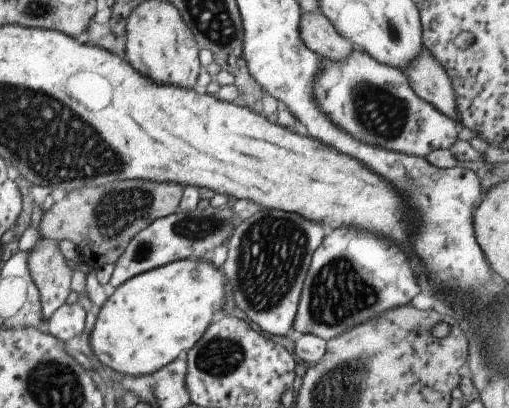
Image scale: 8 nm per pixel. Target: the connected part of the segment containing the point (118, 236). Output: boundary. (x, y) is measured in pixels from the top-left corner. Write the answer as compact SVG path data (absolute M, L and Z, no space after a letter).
M122 180L96 188L83 188L66 193L43 214L38 226L40 234L50 240L74 242L82 262L92 269L114 264L126 250L130 240L150 226L154 220L178 211L183 186L160 184L148 180Z

